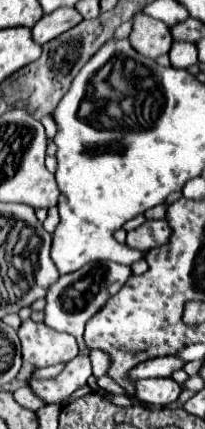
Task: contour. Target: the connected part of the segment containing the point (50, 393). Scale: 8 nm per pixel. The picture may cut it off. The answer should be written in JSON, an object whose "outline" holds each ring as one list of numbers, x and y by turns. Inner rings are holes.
{"outline":[[75,356,65,370,51,380,29,380,33,392,43,398,47,404,65,404,73,392,87,384,91,376,91,360,89,356]]}

